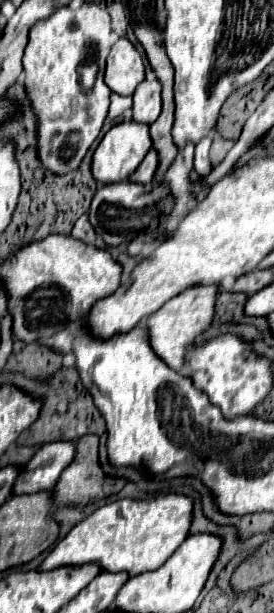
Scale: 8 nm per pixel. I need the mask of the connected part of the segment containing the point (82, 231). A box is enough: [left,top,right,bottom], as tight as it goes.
[71,216,95,244]

